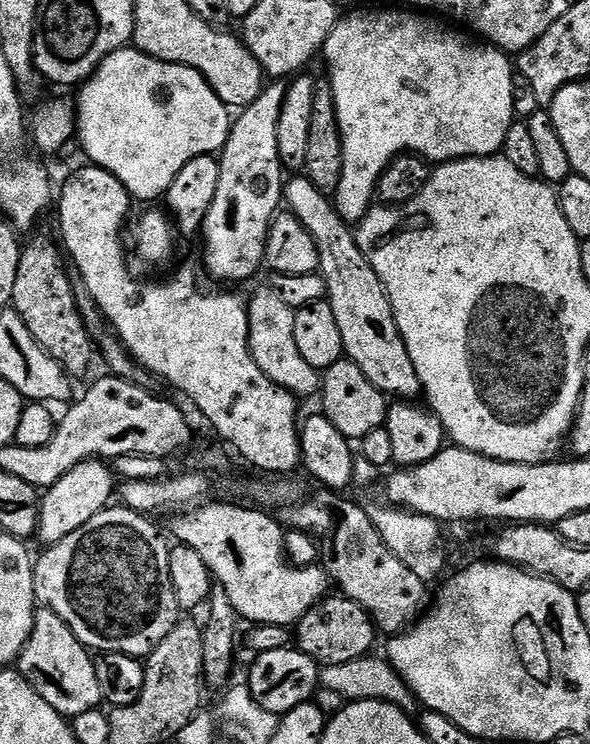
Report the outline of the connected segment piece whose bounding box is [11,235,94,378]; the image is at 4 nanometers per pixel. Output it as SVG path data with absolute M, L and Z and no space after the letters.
M35 236L31 237L33 240L29 244L27 241L26 247L21 251L11 307L16 309L22 322L26 322L26 330L34 334L34 342L38 342L38 346L42 346L50 354L50 358L57 360L69 376L79 378L87 370L92 352L94 356L94 337L88 333L88 328L80 317L76 288L68 277L69 265L66 263L65 253L55 239L52 241L48 236Z

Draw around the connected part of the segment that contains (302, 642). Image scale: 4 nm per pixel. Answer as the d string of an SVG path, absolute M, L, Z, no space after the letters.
M329 594L302 617L294 628L294 644L321 666L349 664L365 659L376 644L378 629L372 616L358 602L339 594Z

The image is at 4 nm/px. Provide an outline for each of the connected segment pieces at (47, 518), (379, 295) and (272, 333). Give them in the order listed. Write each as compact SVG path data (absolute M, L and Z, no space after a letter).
M88 460L86 463L80 463L74 470L70 470L70 473L64 475L55 486L43 493L38 529L38 540L41 540L41 545L51 546L62 542L62 538L86 526L90 518L94 518L113 503L115 488L115 473L105 461Z
M296 174L287 181L284 186L283 199L286 201L287 211L290 211L299 218L306 230L314 238L314 246L318 246L318 258L320 267L318 269L324 278L326 285L326 299L328 305L334 310L334 318L338 318L338 330L342 330L342 342L344 343L344 355L374 382L374 386L383 392L385 397L392 398L396 395L401 401L408 402L421 395L420 379L418 370L414 370L414 362L410 362L410 354L406 350L406 342L396 325L396 319L392 313L392 307L388 301L386 290L382 286L380 276L376 269L370 266L368 257L360 249L360 241L353 225L345 222L338 214L335 203L314 182L310 182L307 175Z
M264 286L261 292L256 292L247 301L248 305L248 349L258 362L258 370L270 378L278 386L282 386L287 392L291 392L297 398L312 396L321 391L321 369L310 366L306 358L302 358L298 346L294 343L294 318L296 313L271 286Z

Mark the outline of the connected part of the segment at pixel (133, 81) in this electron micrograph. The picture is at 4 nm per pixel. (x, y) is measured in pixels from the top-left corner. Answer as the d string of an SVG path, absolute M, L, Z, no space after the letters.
M125 46L109 54L84 81L79 92L78 144L80 140L95 167L112 172L137 201L156 200L159 196L161 199L186 162L219 153L234 123L228 105L214 94L201 72L147 56L135 46Z

